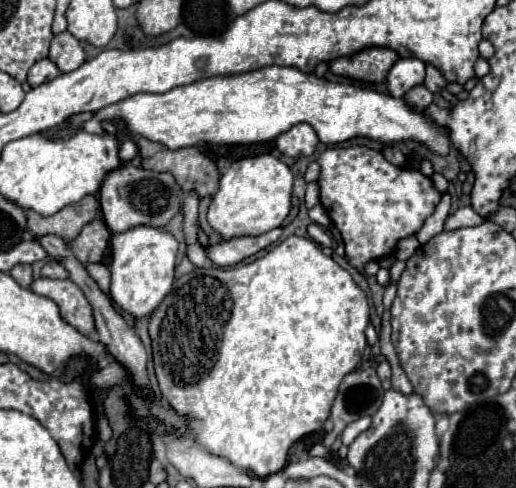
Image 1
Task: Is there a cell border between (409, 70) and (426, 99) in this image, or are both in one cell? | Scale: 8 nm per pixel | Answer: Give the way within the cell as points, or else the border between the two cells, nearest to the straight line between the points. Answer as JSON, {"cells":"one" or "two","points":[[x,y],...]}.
{"cells":"two","points":[[404,98],[404,95],[406,95],[406,93],[408,93],[410,89],[414,89],[415,86],[424,84]]}

